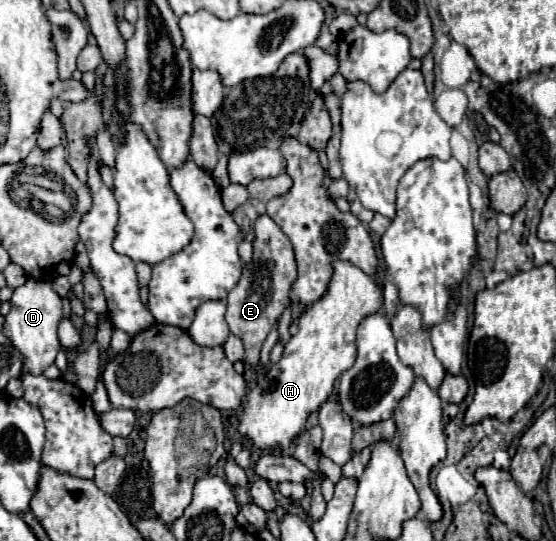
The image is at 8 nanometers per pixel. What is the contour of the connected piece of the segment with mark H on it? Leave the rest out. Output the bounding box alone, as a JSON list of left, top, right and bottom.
[238,262,382,450]

